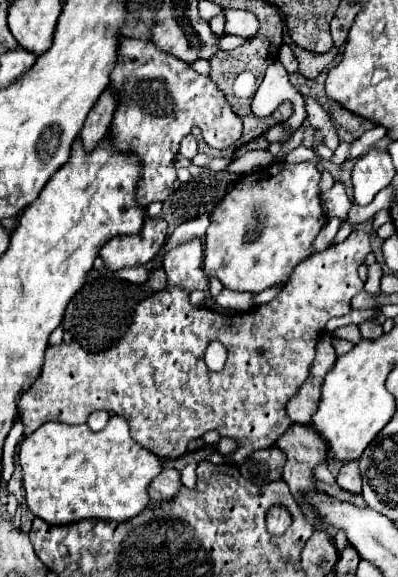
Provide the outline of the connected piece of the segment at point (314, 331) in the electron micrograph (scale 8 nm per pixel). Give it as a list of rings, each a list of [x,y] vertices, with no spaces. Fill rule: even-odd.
[[[352,230],[344,242],[332,244],[328,250],[312,254],[308,260],[300,262],[294,268],[290,282],[272,302],[260,304],[248,312],[226,316],[206,306],[192,306],[188,294],[174,288],[152,294],[144,304],[140,302],[132,326],[104,352],[90,354],[78,342],[48,346],[40,376],[18,400],[20,418],[24,412],[24,434],[32,434],[40,424],[50,420],[62,424],[84,424],[90,412],[106,410],[128,420],[132,438],[160,458],[180,458],[186,454],[190,440],[216,430],[220,436],[228,436],[240,444],[240,448],[234,454],[228,454],[226,460],[230,464],[242,464],[252,452],[272,446],[292,424],[284,406],[308,378],[314,360],[314,346],[324,334],[326,322],[352,310],[350,300],[364,290],[358,266],[368,254],[368,234]],[[214,340],[222,342],[228,350],[228,360],[220,372],[210,372],[204,364],[204,352]]]

